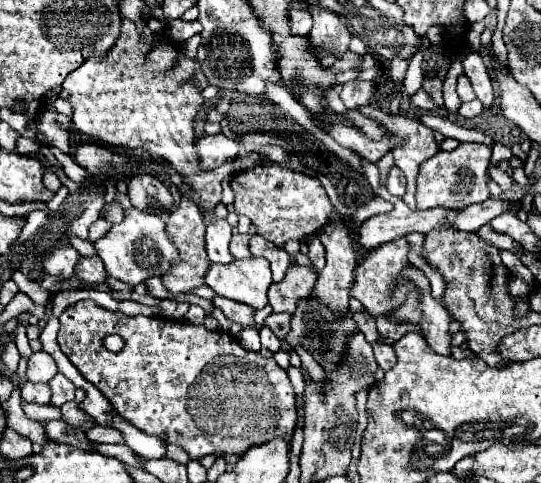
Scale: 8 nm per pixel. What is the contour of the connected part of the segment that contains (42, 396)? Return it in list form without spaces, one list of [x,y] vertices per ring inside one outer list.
[[[25,382],[21,386],[21,398],[23,402],[37,402],[37,404],[47,404],[51,400],[51,390],[47,384],[35,384],[35,382]]]

